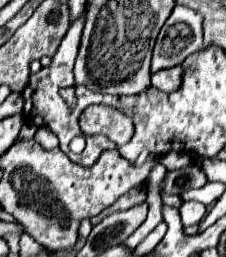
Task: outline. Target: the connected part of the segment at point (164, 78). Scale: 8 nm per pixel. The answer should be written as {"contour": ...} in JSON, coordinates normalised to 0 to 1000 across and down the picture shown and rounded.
{"contour":[[[796,253],[770,268],[726,268],[726,276],[699,276],[673,292],[673,331],[708,354],[752,362],[805,331],[805,292],[814,292],[814,268]]]}

